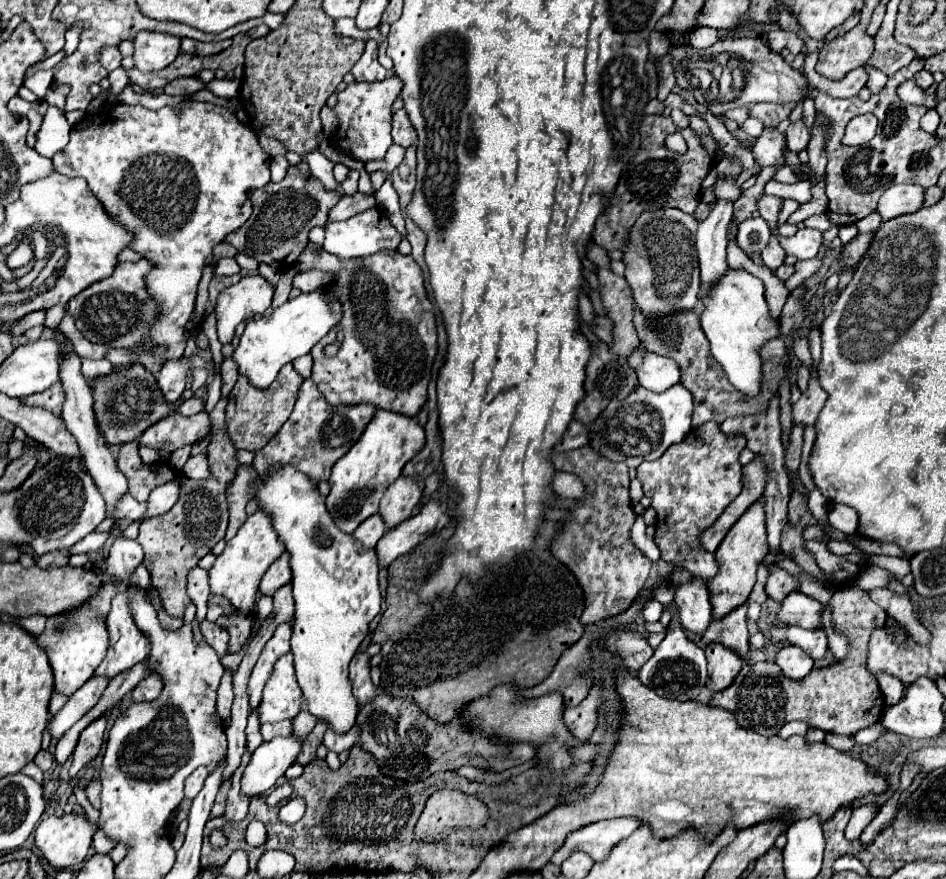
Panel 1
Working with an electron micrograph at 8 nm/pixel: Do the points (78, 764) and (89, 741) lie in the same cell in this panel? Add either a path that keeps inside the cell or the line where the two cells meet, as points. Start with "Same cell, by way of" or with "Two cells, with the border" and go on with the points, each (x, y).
Same cell, by way of (82, 753)

